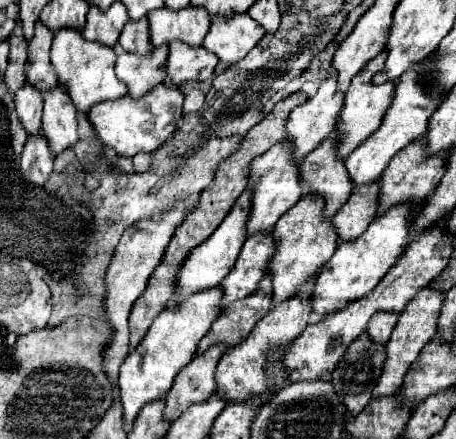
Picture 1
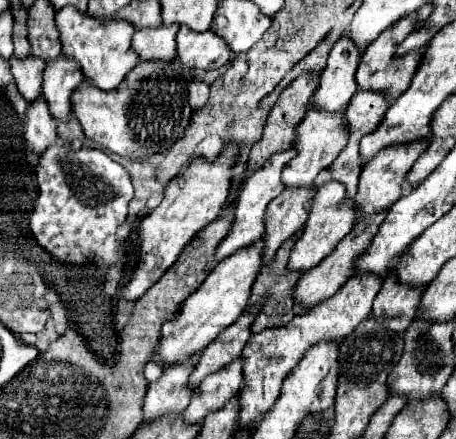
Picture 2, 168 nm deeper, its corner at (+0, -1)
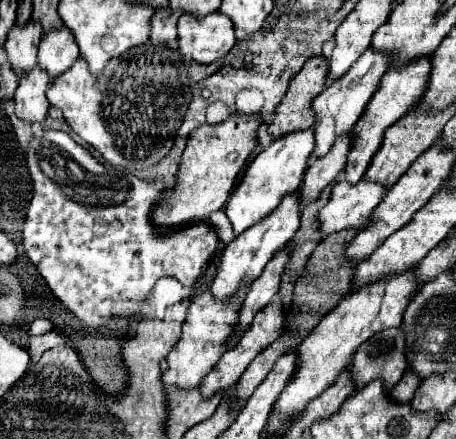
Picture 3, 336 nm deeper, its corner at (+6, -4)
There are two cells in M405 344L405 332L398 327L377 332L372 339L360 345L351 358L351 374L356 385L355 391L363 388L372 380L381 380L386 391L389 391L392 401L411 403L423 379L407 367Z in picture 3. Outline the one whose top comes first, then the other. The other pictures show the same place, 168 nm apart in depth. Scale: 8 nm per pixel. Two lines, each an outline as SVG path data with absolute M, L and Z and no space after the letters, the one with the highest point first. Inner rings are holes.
M398 327L377 332L360 345L351 358L355 391L372 380L381 380L386 391L395 388L407 369L405 344L405 332Z
M407 367L400 381L396 383L396 387L389 391L391 400L398 403L411 403L422 381L423 379L420 379L416 372Z

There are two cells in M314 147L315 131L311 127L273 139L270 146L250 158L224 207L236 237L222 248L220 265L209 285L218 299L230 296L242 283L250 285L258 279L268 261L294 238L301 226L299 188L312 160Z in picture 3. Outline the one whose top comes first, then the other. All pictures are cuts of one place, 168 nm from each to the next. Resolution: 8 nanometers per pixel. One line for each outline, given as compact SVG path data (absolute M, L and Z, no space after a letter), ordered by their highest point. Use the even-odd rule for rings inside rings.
M311 127L273 139L270 146L250 158L250 162L240 174L239 184L231 191L224 207L235 236L266 218L280 204L285 194L299 190L312 160L314 147L316 147L315 131L314 127Z
M299 190L285 194L280 204L266 218L263 218L254 226L246 228L230 244L224 246L220 265L212 283L209 285L212 294L218 299L222 299L236 292L240 284L250 285L258 279L268 261L282 248L287 247L288 242L291 242L292 238L294 238L298 228L301 226L301 209Z

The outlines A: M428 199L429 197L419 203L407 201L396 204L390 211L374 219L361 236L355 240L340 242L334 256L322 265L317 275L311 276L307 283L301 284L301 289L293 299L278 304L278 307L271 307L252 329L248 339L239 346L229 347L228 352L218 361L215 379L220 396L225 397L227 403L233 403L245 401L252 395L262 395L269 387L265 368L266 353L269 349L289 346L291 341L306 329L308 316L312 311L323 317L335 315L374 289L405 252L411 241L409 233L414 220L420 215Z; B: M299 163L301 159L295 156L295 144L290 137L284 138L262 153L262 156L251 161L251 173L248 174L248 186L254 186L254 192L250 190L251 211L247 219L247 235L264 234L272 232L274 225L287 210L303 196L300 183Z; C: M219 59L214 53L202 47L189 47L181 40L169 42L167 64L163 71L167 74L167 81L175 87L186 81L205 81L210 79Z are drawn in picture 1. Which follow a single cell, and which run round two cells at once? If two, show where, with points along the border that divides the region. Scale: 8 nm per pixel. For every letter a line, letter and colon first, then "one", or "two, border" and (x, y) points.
A: two, border (315, 276), (309, 297), (311, 311)
B: one
C: one

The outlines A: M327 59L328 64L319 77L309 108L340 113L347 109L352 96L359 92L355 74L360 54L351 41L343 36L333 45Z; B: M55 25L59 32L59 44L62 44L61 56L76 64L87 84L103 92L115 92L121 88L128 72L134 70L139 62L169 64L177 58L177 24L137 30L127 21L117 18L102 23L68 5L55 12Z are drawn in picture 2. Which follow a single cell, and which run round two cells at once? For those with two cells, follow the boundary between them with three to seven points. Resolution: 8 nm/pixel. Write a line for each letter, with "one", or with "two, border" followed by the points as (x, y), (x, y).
A: one
B: two, border (136, 29), (130, 41), (130, 49), (139, 61)

